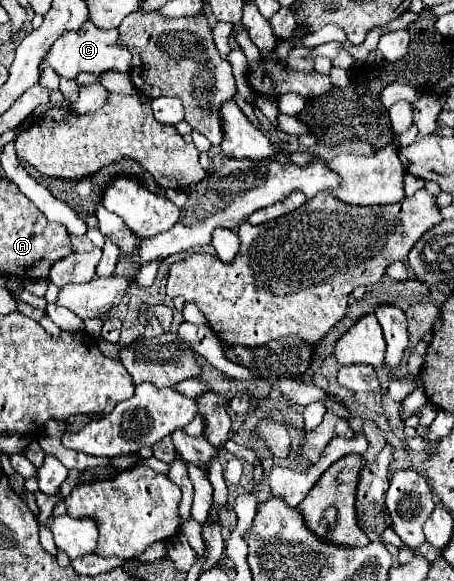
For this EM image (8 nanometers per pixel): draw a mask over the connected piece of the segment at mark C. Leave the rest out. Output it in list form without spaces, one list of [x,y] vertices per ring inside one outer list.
[[[84,22],[80,30],[64,34],[58,38],[48,54],[42,58],[42,62],[56,70],[60,78],[78,78],[82,72],[94,72],[102,74],[106,70],[120,70],[130,72],[130,50],[118,42],[120,32],[118,30],[98,30],[92,22]]]

